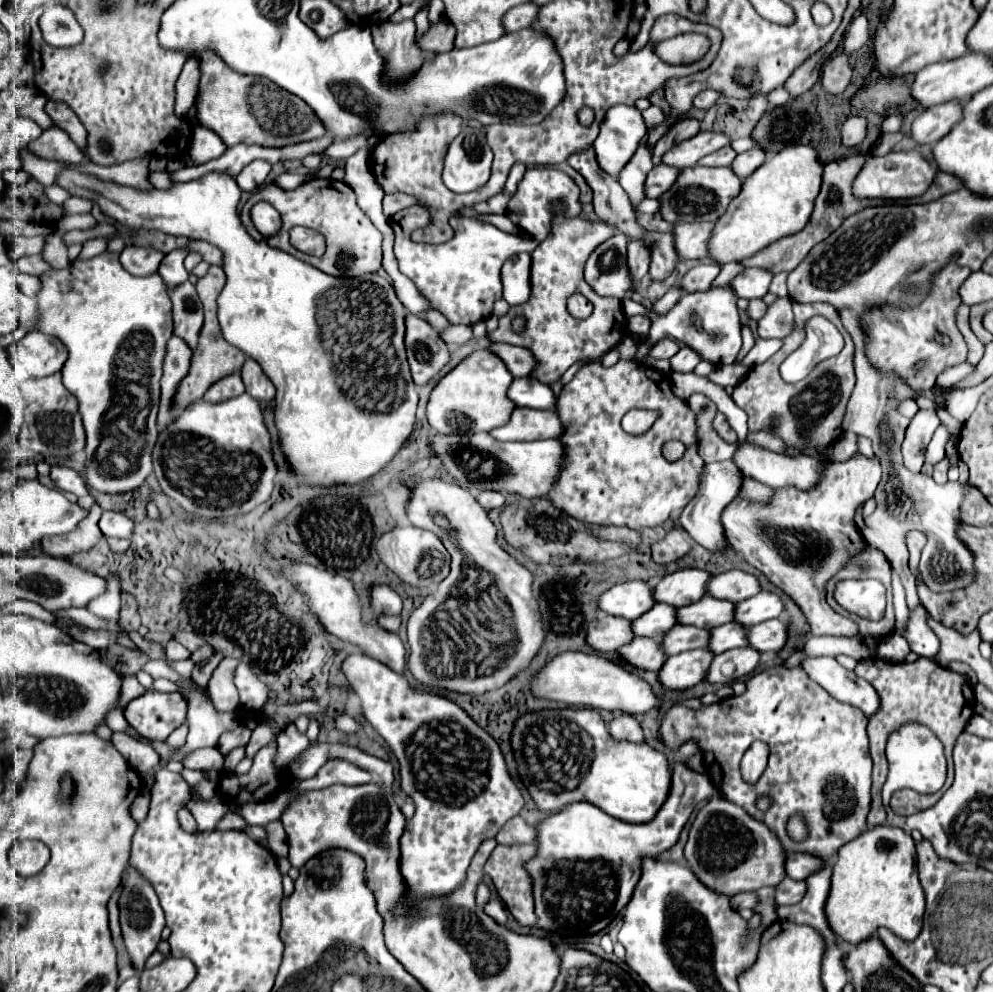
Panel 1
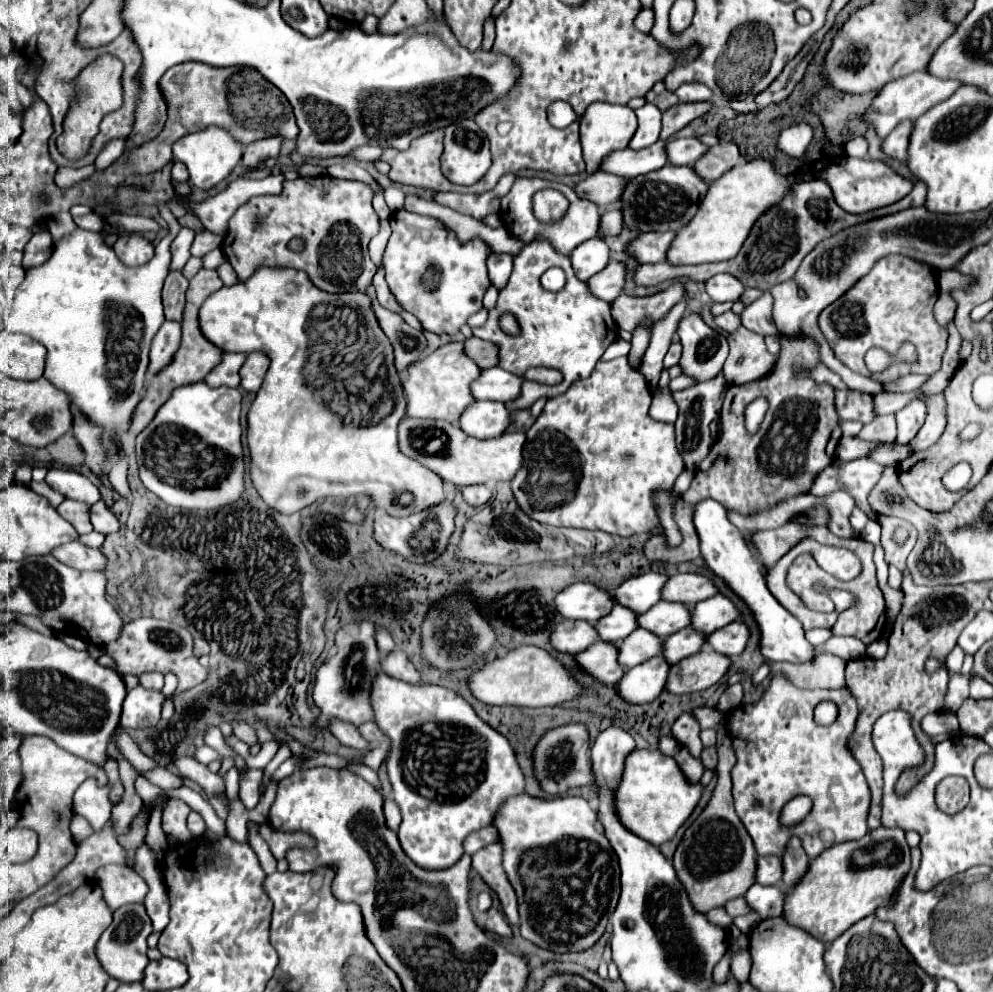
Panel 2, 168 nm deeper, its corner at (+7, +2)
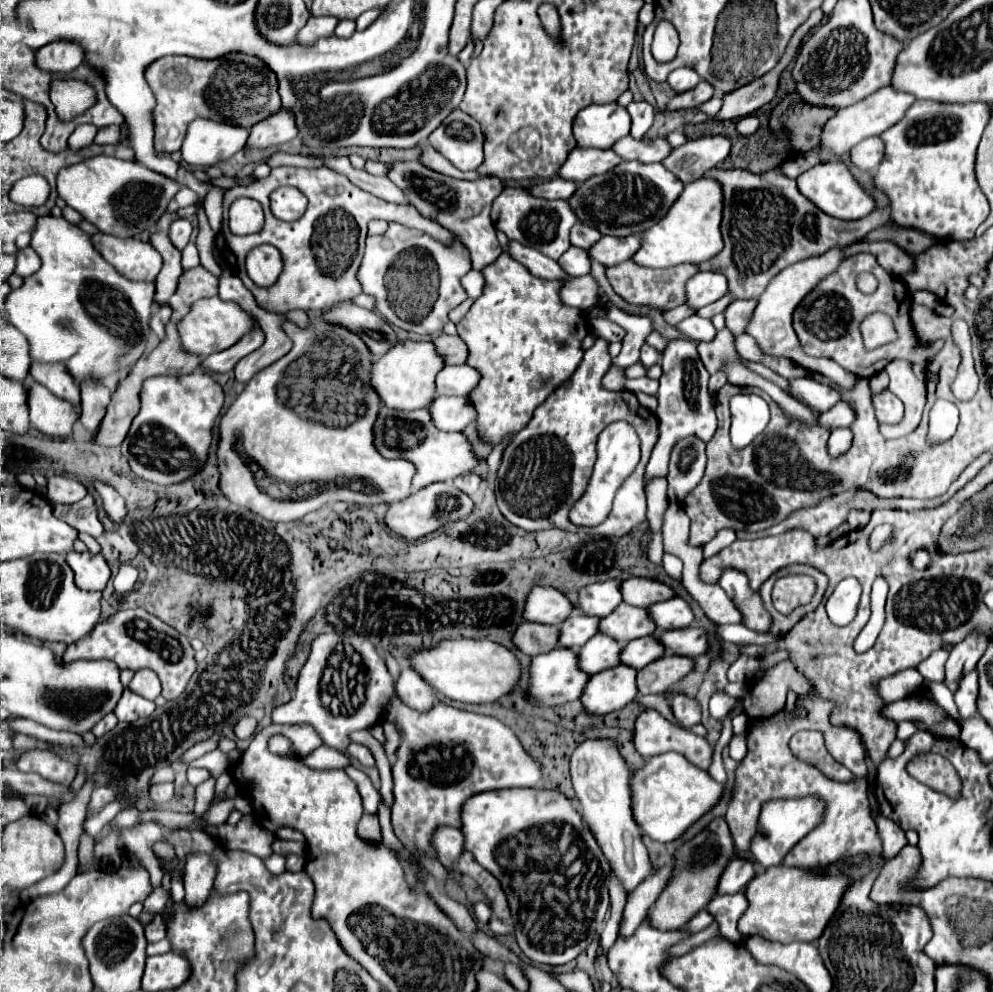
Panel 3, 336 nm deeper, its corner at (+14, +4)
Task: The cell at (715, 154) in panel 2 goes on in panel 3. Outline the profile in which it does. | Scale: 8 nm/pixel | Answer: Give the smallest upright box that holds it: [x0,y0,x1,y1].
[661,137,731,183]

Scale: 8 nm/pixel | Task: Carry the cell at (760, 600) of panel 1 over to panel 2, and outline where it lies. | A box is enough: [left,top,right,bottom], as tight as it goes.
[692,595,742,633]

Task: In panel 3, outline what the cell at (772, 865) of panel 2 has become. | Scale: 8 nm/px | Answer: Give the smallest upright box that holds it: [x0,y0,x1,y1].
[717,859,755,895]

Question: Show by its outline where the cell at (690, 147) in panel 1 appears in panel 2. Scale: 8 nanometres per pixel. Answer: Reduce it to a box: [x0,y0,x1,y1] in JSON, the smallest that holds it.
[602,141,668,179]

